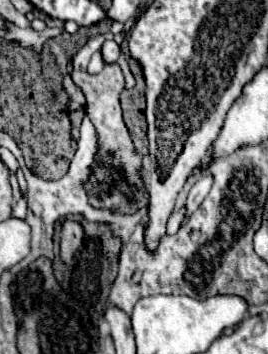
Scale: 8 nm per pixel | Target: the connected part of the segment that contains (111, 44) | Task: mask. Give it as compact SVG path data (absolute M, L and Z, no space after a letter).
M111 39L111 41L105 41L103 47L101 47L101 57L105 63L117 63L117 59L121 57L121 49L119 45Z

